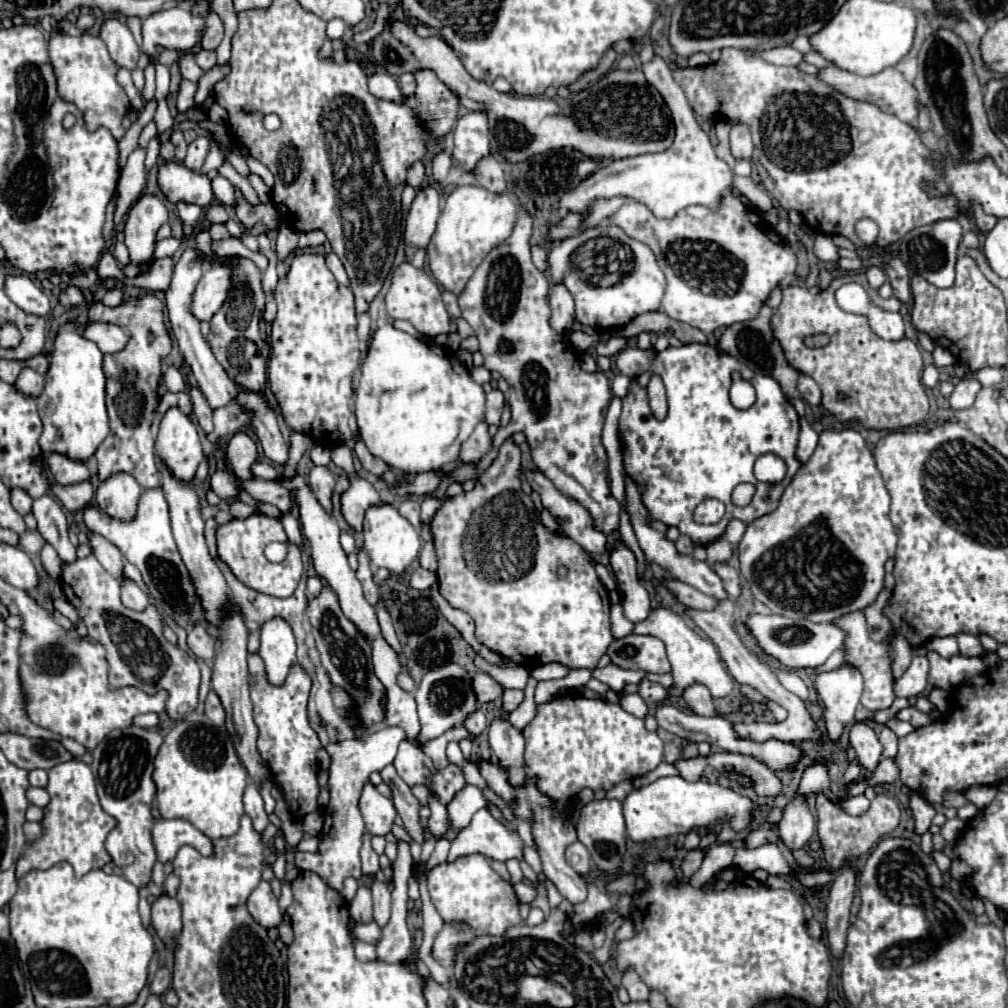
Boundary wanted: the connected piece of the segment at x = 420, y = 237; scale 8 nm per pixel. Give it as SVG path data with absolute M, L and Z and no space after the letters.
M421 188L411 204L411 210L407 214L407 226L405 226L405 256L413 256L419 248L425 248L435 232L437 218L441 214L441 196L433 188Z

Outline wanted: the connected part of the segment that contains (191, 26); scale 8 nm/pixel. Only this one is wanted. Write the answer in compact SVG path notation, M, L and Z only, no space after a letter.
M189 6L161 10L143 22L143 52L153 56L157 46L174 51L189 50L201 40L205 28L205 18L191 14Z

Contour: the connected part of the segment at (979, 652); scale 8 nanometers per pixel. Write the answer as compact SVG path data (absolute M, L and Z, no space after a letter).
M957 634L955 636L957 642L959 642L959 650L963 656L983 656L983 648L979 644L979 640L973 636L973 634Z

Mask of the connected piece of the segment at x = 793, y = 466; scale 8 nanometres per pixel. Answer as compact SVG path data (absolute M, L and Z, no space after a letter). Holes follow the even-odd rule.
M685 344L679 348L669 346L667 350L659 352L653 358L649 370L645 370L643 374L639 374L637 378L631 380L631 388L629 388L627 396L623 398L623 412L619 418L619 442L621 442L621 452L623 452L625 474L635 484L643 486L641 500L643 500L645 508L649 510L653 520L659 520L665 526L679 528L679 532L689 536L695 546L707 546L707 544L715 542L717 538L721 538L731 520L741 520L743 524L751 524L757 518L777 510L783 490L789 486L789 482L793 480L797 470L803 466L803 462L797 458L797 438L799 438L799 416L797 416L793 404L781 392L781 386L771 376L761 376L761 374L755 374L753 370L747 370L747 366L743 366L737 358L731 358L729 354L723 354L719 348L709 346L709 344ZM733 372L739 372L741 378L747 380L749 384L753 384L753 388L757 392L757 400L747 410L739 410L731 404L729 388L733 382L731 380ZM653 374L659 374L667 388L667 408L669 410L667 410L665 420L657 420L649 406L647 384ZM767 452L773 452L787 462L787 476L783 482L779 482L775 486L757 482L753 476L755 460ZM745 482L755 486L755 494L747 506L739 508L733 504L731 492L735 490L735 486L745 484ZM705 498L717 498L727 506L727 512L721 518L721 522L717 522L717 524L695 522L693 512L695 512L697 504L703 502Z

